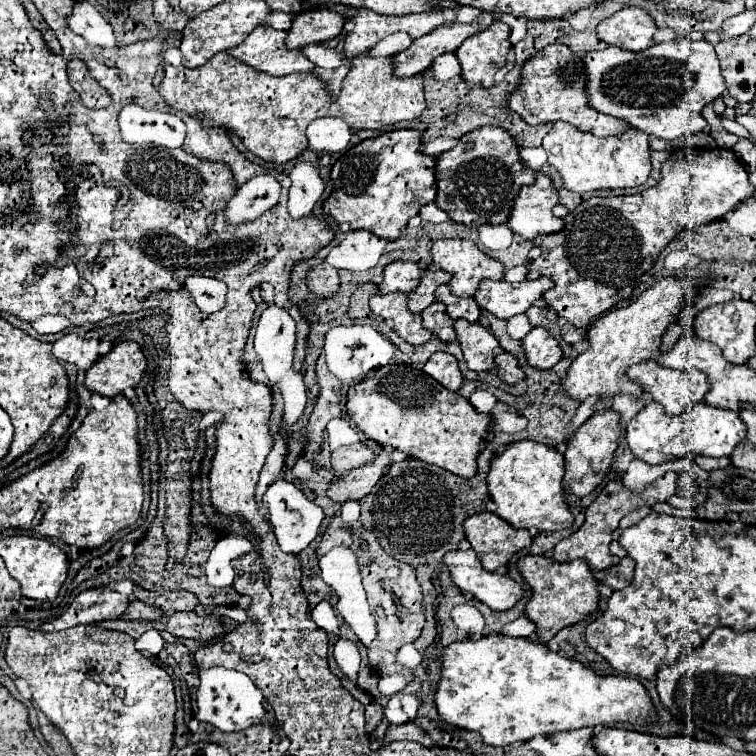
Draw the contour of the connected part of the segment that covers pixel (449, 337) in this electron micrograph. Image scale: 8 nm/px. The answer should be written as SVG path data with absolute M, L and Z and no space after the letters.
M434 302L432 306L428 306L422 312L424 318L424 328L428 328L434 336L438 336L442 342L454 342L456 334L454 334L454 320L448 316L446 306L442 302Z

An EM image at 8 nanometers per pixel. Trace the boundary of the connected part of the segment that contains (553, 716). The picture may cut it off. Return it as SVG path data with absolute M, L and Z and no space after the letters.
M502 634L454 642L444 650L436 706L444 722L480 732L490 746L512 746L538 734L584 726L658 722L650 694L646 698L646 688L636 678L600 676L582 662L548 650L542 642Z

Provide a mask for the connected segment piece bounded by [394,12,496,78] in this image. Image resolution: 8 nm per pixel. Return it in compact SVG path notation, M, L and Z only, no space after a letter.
M484 12L480 18L476 18L470 24L462 24L454 20L448 22L446 26L440 26L438 30L432 30L430 34L414 40L410 48L394 56L394 74L406 78L428 70L438 56L446 52L454 52L466 38L486 30L494 20L496 18L492 14Z

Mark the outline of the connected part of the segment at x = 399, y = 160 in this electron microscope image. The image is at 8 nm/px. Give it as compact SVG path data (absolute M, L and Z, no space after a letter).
M390 130L352 146L332 166L334 192L324 200L324 212L338 224L348 222L352 230L364 228L380 238L396 240L408 220L424 204L434 202L438 192L434 176L436 156L424 154L420 146L422 134L418 130Z

